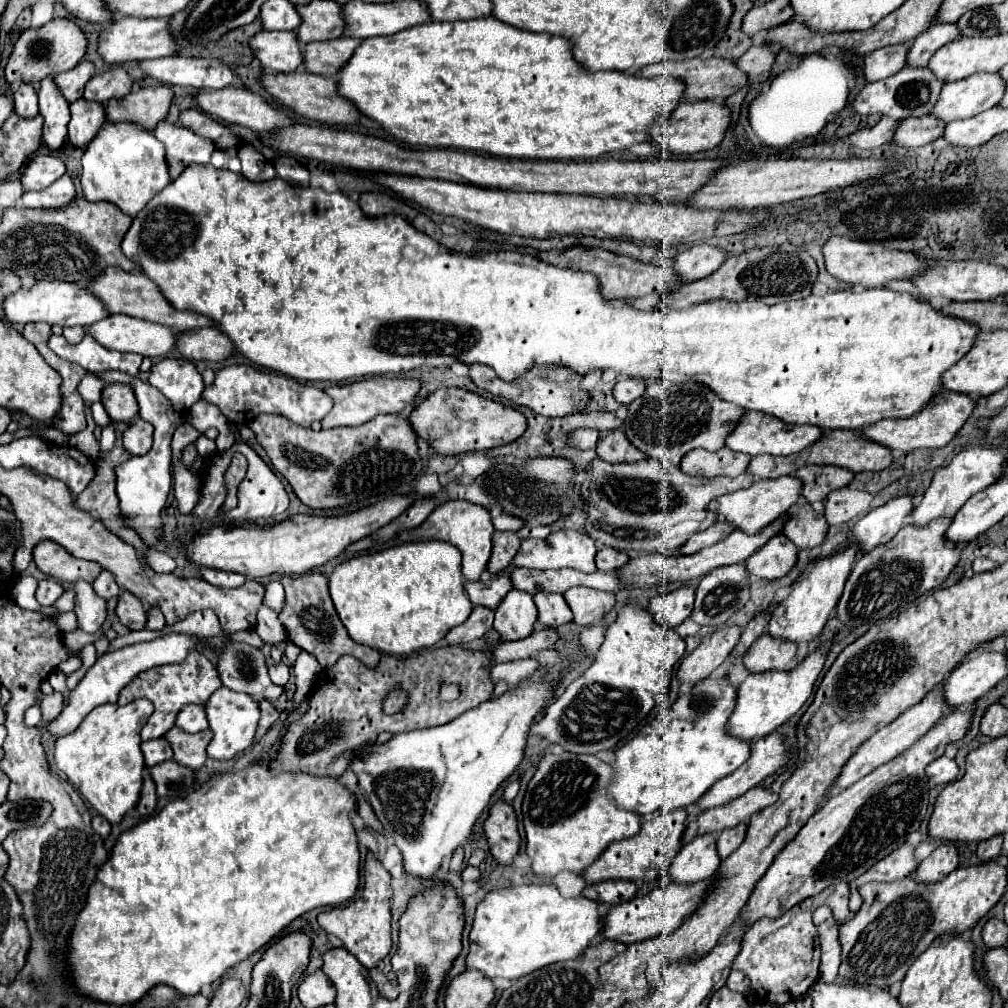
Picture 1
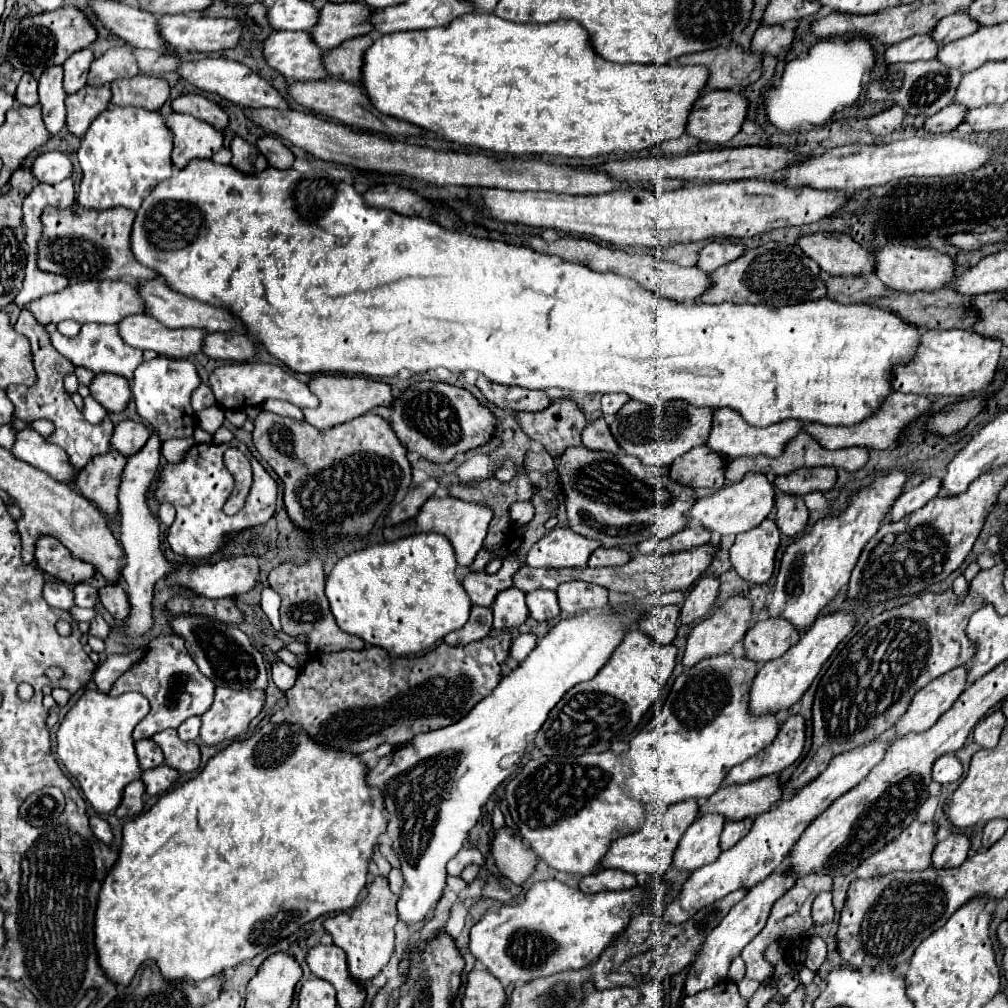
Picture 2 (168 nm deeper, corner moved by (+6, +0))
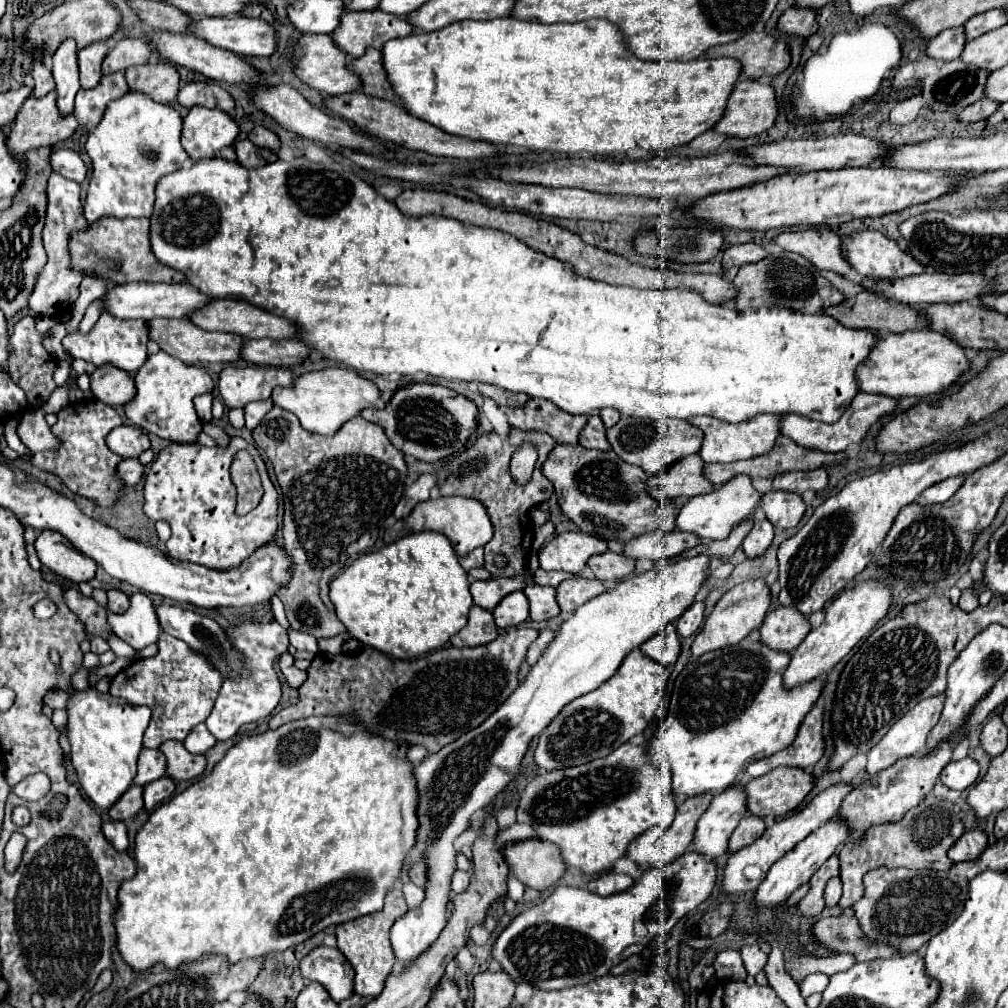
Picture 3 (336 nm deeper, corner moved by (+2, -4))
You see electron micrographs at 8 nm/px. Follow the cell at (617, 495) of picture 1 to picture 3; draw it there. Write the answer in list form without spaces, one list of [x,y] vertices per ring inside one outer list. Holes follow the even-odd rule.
[[[555,445],[551,455],[543,465],[543,475],[553,483],[559,497],[561,511],[583,531],[595,533],[605,541],[631,541],[639,535],[675,529],[677,507],[671,499],[657,501],[647,493],[645,481],[649,473],[629,465],[617,457],[613,451],[593,451],[581,445]]]

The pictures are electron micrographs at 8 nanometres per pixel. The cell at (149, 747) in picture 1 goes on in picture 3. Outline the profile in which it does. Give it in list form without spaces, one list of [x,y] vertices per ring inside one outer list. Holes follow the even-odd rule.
[[[141,749],[139,755],[139,767],[135,775],[135,785],[147,785],[151,781],[157,781],[159,777],[165,775],[165,755],[159,749]]]

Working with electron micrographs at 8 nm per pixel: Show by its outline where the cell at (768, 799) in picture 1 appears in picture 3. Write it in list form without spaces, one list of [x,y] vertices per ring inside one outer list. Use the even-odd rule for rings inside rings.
[[[773,769],[743,785],[747,795],[747,811],[755,817],[771,819],[791,811],[813,789],[813,775],[803,769]]]

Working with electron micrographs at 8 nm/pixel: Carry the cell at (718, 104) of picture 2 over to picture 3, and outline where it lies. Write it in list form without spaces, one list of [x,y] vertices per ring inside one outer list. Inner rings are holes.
[[[739,81],[727,99],[727,109],[719,123],[717,133],[727,137],[753,137],[767,131],[777,115],[777,101],[773,87],[761,81]]]

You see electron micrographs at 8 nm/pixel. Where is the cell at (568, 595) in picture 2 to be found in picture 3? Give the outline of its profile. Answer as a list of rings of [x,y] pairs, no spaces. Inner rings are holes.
[[[569,579],[557,587],[557,603],[563,613],[573,613],[579,605],[605,593],[607,587],[599,579]]]

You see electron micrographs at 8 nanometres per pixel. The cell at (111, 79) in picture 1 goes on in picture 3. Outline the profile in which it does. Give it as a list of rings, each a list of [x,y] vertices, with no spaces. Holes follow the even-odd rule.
[[[121,39],[113,45],[113,49],[103,59],[103,75],[111,75],[117,71],[125,71],[135,65],[149,63],[151,49],[141,39]]]

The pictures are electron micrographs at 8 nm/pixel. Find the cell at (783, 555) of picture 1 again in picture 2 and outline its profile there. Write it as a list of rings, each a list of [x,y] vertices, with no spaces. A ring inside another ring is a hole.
[[[769,517],[759,527],[739,533],[731,547],[733,569],[751,583],[767,583],[775,567],[775,551],[779,547],[779,529]]]

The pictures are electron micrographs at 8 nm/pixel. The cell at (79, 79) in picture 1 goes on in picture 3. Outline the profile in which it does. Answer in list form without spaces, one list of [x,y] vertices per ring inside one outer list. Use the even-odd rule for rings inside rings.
[[[107,41],[91,43],[79,51],[79,83],[81,89],[93,89],[101,79],[101,63],[109,51]]]

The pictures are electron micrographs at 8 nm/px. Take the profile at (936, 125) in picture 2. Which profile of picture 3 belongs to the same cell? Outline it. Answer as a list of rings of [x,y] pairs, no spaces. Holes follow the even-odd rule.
[[[979,99],[979,101],[971,103],[967,109],[963,109],[963,111],[957,115],[957,119],[959,119],[961,123],[965,123],[965,125],[975,123],[975,121],[983,121],[983,119],[987,119],[989,115],[993,115],[997,107],[999,107],[999,105],[997,105],[995,101]]]

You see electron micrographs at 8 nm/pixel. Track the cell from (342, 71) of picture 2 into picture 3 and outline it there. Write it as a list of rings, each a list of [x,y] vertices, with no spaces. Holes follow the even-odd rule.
[[[367,49],[363,57],[351,59],[347,65],[359,79],[361,79],[361,91],[379,99],[387,101],[397,101],[395,93],[387,81],[383,61],[381,61],[381,51],[379,49]]]

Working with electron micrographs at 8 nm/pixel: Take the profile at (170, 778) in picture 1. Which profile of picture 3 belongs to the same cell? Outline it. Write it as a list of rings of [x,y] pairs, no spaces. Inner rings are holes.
[[[161,777],[155,783],[149,783],[143,787],[143,801],[145,801],[145,809],[151,811],[153,807],[157,807],[159,803],[167,801],[175,791],[175,781],[171,777]]]

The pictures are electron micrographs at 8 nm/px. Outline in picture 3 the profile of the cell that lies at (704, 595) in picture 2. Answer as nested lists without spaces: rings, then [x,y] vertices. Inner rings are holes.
[[[697,599],[697,601],[679,617],[679,621],[677,621],[677,633],[679,633],[681,637],[693,635],[693,633],[699,629],[701,621],[703,621],[703,611],[705,611],[705,601],[703,601],[703,599]]]

